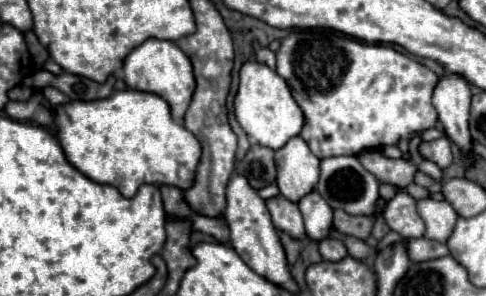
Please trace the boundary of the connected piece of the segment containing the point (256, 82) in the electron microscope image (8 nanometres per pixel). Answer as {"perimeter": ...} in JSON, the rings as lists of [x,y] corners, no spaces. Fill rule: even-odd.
{"perimeter":[[[254,61],[244,63],[240,71],[240,87],[234,99],[234,111],[238,123],[248,133],[250,141],[270,147],[274,151],[282,149],[292,137],[300,135],[304,127],[304,113],[292,99],[286,81],[270,67]]]}

